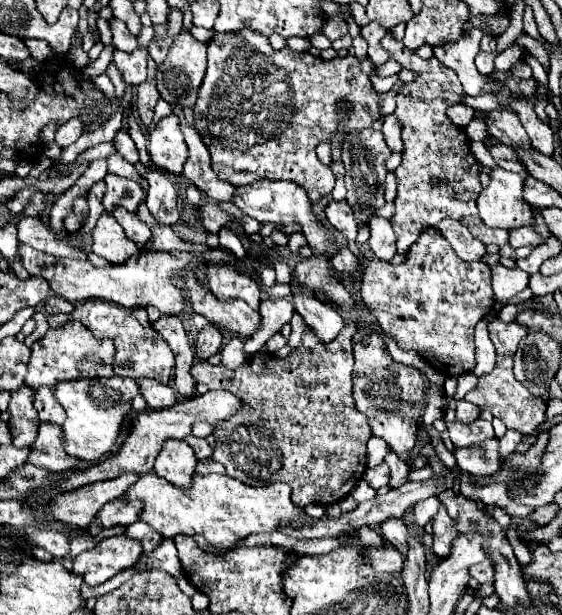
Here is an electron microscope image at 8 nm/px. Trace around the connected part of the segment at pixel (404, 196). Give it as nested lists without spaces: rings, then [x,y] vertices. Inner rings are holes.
[[[391,32],[385,34],[381,46],[387,52],[391,52],[391,58],[397,60],[403,68],[419,72],[419,78],[415,82],[405,84],[403,90],[397,94],[397,110],[395,110],[395,114],[403,122],[403,144],[405,144],[403,162],[395,170],[399,188],[395,196],[395,216],[391,218],[393,230],[397,234],[397,252],[399,254],[407,252],[425,228],[435,226],[443,218],[459,220],[483,244],[497,244],[497,246],[507,244],[509,236],[507,230],[487,228],[479,220],[479,212],[475,206],[475,200],[481,190],[479,164],[471,154],[467,134],[461,128],[453,126],[445,114],[445,110],[457,104],[459,96],[463,94],[457,74],[451,68],[443,66],[437,58],[431,60],[419,58],[413,50],[395,40]]]

